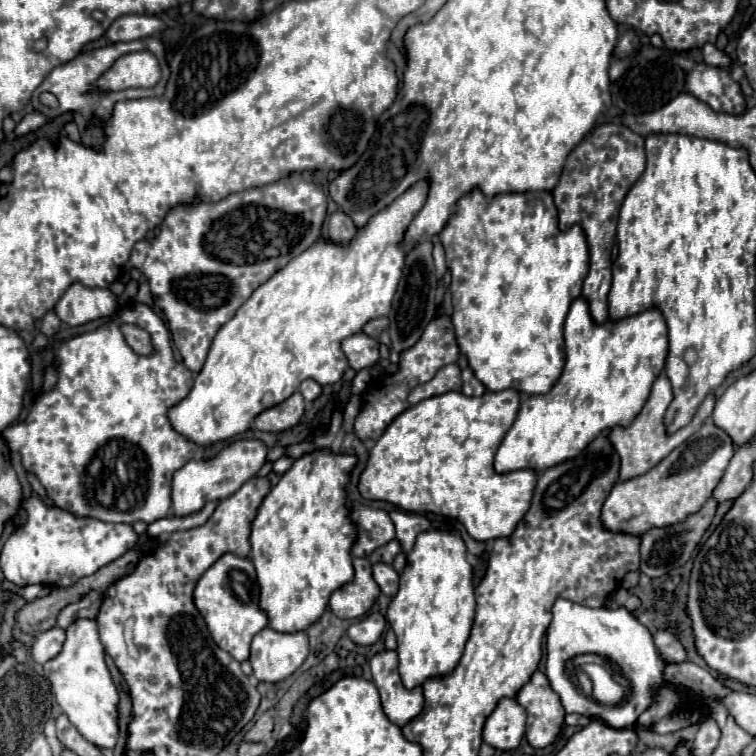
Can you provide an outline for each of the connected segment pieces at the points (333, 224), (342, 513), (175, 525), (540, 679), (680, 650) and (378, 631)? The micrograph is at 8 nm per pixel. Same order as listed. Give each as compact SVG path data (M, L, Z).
M337 211L327 219L327 227L329 227L329 237L331 243L335 245L347 245L347 241L353 241L357 237L357 227L353 225L351 217Z
M321 449L321 451L315 451L315 453L309 453L309 455L303 455L299 457L293 467L289 471L285 471L285 475L281 477L281 481L265 495L265 499L261 501L259 509L257 509L257 515L251 523L251 535L249 535L249 541L251 541L251 561L255 565L255 571L257 571L257 581L259 581L259 609L267 613L269 617L269 627L279 631L279 633L299 633L299 631L307 631L307 625L311 625L311 621L317 621L321 615L323 615L323 609L329 607L329 597L335 589L339 589L339 585L345 585L347 581L351 581L353 577L353 565L351 565L351 547L353 547L353 541L355 541L355 527L353 523L349 521L349 511L347 511L347 483L349 483L349 471L353 469L355 465L355 457L351 455L331 455L327 449Z
M207 503L199 513L193 513L193 515L187 515L187 517L175 517L175 515L163 517L163 519L147 525L147 535L149 537L161 537L161 535L167 535L167 533L173 533L173 531L185 531L185 529L199 527L211 517L215 507L217 507L217 503Z
M535 671L531 681L519 691L517 703L527 711L529 745L535 749L551 745L565 723L565 709L559 695L551 689L547 675Z
M657 629L653 633L653 641L657 647L657 653L661 655L661 659L665 663L683 663L689 661L685 647L681 645L681 641L667 629Z
M371 613L359 623L353 623L347 629L347 635L357 643L357 645L373 645L381 639L385 631L385 617L381 613Z

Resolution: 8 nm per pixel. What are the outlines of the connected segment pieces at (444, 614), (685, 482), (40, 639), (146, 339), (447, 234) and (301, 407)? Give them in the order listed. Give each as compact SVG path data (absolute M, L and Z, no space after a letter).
M425 531L417 537L415 547L407 553L407 567L399 579L399 591L393 597L387 621L397 635L397 655L399 655L399 675L407 689L423 685L431 677L443 677L455 671L463 655L471 625L475 619L475 593L473 593L473 569L465 559L467 549L457 533L449 531Z
M705 423L645 475L617 483L611 489L601 509L603 529L643 537L655 527L667 527L685 521L691 513L697 513L711 497L715 485L721 481L727 469L727 463L733 457L733 451L735 447L731 439L713 423Z
M53 627L45 633L39 633L31 647L31 659L43 665L51 661L51 657L57 657L59 649L63 649L63 637L65 637L65 629L61 627Z
M125 325L123 327L123 335L127 339L127 343L131 345L133 351L137 351L139 355L151 355L153 353L153 345L151 345L151 335L135 325Z
M473 189L457 203L457 213L449 221L449 225L441 231L441 243L445 247L447 265L451 269L451 295L453 295L453 327L457 335L457 343L461 353L467 357L471 371L475 377L493 393L499 393L503 389L515 389L525 395L539 395L547 393L551 385L559 379L563 365L565 365L565 345L563 345L563 323L569 313L571 301L575 301L581 295L581 285L589 271L589 253L587 253L587 241L583 235L583 229L579 225L571 227L569 231L559 231L557 225L557 209L553 203L551 193L547 191L529 191L529 193L505 193L497 195L493 199L485 199L481 191Z
M295 391L289 399L285 399L283 403L265 409L257 419L255 419L255 427L259 431L271 431L271 433L281 433L285 429L295 427L301 417L305 413L305 403L299 391Z

